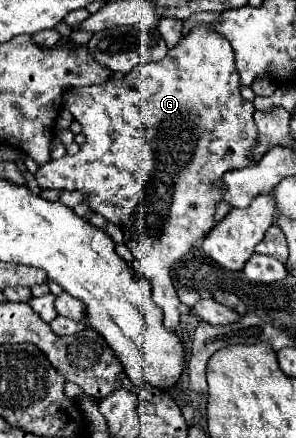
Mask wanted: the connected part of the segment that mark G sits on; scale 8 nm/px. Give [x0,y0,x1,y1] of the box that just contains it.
[35,22,257,330]

